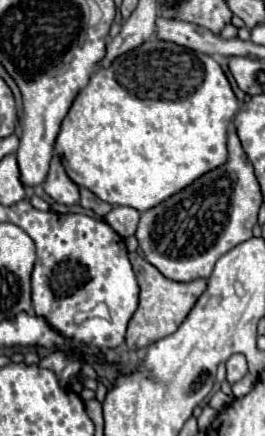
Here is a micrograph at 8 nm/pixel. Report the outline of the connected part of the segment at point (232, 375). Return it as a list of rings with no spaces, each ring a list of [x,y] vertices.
[[[234,354],[230,356],[230,360],[226,362],[226,370],[228,370],[228,382],[234,384],[238,382],[244,374],[246,374],[246,358],[242,354]]]

